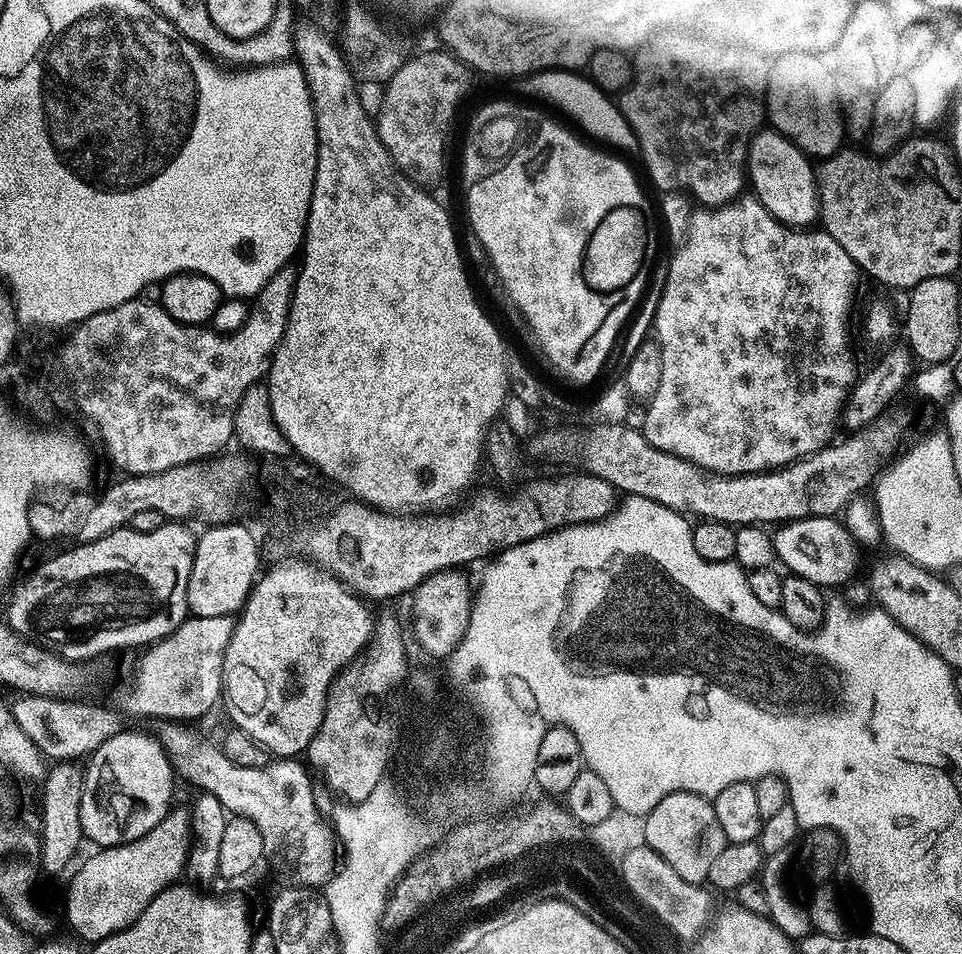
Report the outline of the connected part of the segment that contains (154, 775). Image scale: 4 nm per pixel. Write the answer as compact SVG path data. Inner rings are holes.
M132 732L128 736L128 752L111 752L105 746L92 753L87 761L86 780L82 790L82 830L85 837L100 848L113 848L115 844L129 844L142 838L173 807L172 761L155 735Z

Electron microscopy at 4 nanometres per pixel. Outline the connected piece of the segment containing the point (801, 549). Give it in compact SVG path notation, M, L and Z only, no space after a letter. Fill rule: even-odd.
M815 516L805 520L787 521L772 532L772 546L776 551L776 560L784 563L791 575L806 578L810 582L820 585L821 589L829 590L828 588L834 587L835 584L843 586L854 576L852 567L856 564L858 545L839 519L830 516Z

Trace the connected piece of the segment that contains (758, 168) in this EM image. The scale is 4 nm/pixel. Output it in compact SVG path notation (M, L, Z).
M775 130L757 132L748 147L747 179L750 188L756 191L755 199L775 220L792 230L804 230L816 224L820 214L818 176L812 173L811 163L799 146Z

